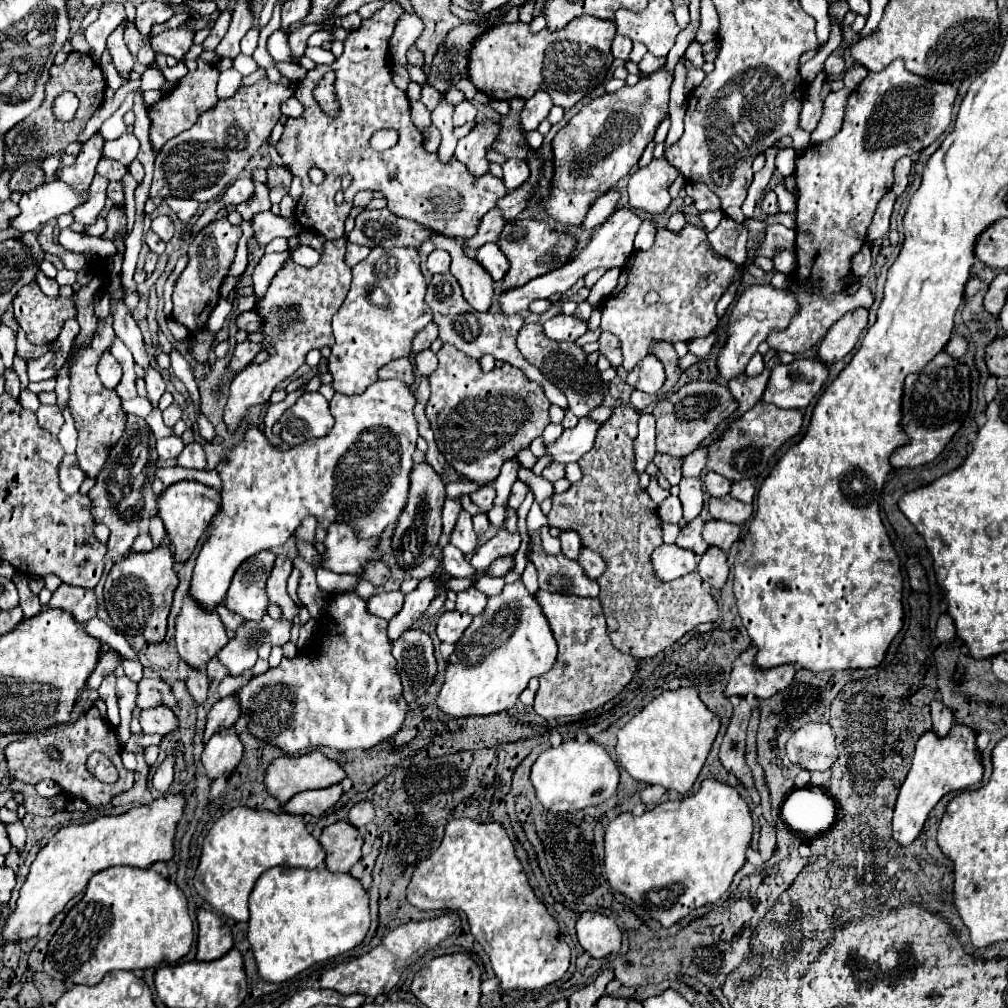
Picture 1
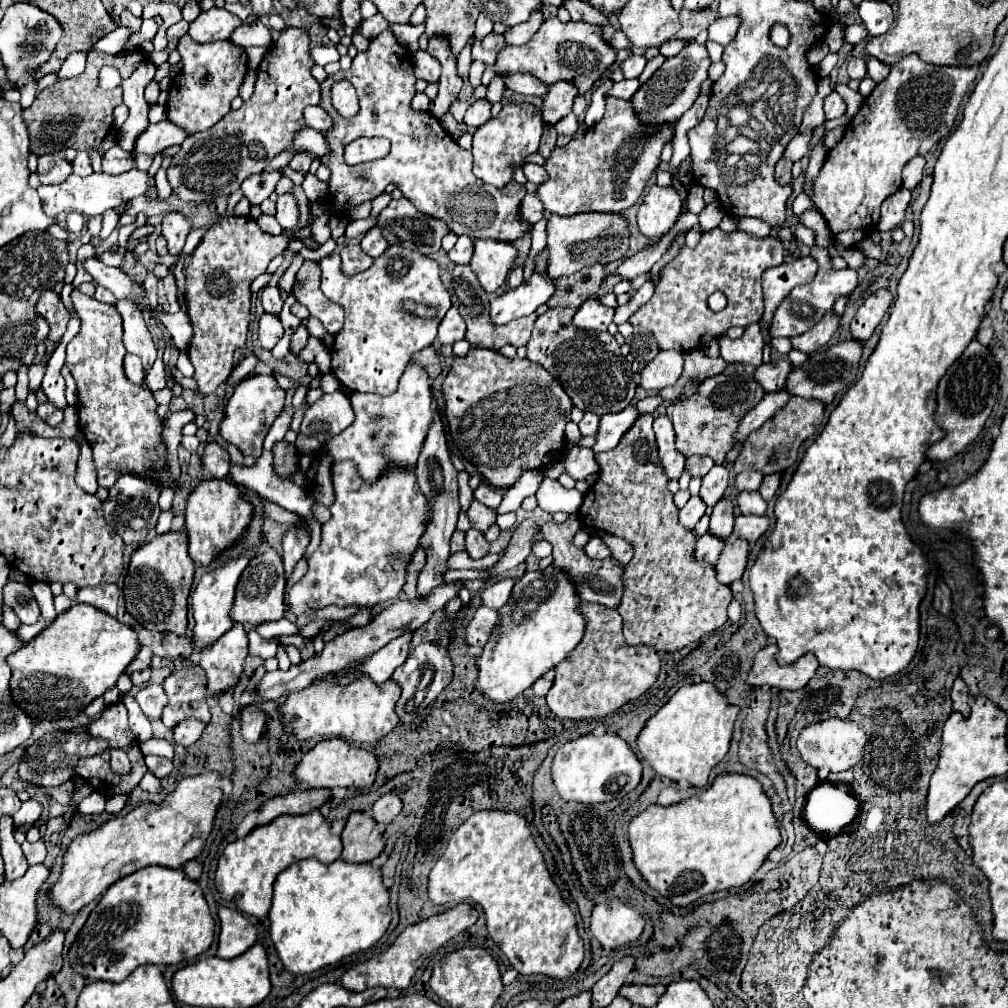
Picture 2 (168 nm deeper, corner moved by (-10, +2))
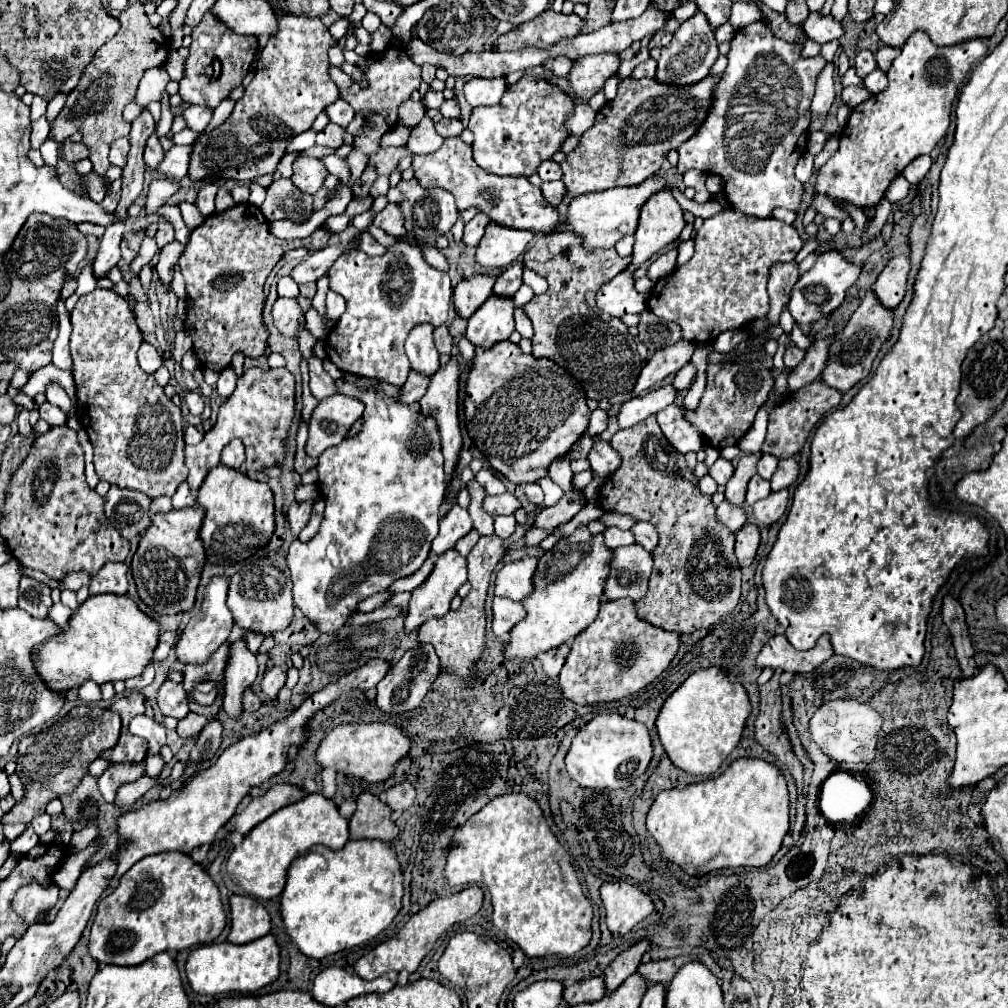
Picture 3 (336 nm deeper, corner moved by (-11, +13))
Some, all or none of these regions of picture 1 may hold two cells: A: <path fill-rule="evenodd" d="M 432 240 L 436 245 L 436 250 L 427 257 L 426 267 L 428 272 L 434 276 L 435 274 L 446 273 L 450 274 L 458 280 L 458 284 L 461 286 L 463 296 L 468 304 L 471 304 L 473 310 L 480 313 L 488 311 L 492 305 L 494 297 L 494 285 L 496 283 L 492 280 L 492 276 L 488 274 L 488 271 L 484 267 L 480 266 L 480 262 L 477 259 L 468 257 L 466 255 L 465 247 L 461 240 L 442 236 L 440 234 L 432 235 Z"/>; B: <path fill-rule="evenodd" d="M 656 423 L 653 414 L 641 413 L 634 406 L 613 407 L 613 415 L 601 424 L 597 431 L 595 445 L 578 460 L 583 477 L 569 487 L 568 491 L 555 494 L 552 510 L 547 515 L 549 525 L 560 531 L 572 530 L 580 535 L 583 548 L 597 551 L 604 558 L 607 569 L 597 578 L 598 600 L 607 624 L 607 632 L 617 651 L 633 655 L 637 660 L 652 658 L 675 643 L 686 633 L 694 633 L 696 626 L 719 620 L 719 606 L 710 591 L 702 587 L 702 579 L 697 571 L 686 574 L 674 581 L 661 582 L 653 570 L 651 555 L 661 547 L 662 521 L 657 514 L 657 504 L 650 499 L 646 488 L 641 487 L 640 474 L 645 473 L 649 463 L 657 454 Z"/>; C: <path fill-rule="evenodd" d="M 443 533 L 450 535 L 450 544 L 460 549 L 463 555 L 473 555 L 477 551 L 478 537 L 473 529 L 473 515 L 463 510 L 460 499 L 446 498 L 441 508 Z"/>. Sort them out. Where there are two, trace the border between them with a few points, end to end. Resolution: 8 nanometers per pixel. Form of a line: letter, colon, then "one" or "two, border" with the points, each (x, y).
A: two, border (437, 248), (443, 248), (450, 255), (449, 271)
B: two, border (641, 413), (638, 417), (638, 430), (633, 443), (633, 465), (639, 474)
C: two, border (463, 510), (458, 515), (451, 534)

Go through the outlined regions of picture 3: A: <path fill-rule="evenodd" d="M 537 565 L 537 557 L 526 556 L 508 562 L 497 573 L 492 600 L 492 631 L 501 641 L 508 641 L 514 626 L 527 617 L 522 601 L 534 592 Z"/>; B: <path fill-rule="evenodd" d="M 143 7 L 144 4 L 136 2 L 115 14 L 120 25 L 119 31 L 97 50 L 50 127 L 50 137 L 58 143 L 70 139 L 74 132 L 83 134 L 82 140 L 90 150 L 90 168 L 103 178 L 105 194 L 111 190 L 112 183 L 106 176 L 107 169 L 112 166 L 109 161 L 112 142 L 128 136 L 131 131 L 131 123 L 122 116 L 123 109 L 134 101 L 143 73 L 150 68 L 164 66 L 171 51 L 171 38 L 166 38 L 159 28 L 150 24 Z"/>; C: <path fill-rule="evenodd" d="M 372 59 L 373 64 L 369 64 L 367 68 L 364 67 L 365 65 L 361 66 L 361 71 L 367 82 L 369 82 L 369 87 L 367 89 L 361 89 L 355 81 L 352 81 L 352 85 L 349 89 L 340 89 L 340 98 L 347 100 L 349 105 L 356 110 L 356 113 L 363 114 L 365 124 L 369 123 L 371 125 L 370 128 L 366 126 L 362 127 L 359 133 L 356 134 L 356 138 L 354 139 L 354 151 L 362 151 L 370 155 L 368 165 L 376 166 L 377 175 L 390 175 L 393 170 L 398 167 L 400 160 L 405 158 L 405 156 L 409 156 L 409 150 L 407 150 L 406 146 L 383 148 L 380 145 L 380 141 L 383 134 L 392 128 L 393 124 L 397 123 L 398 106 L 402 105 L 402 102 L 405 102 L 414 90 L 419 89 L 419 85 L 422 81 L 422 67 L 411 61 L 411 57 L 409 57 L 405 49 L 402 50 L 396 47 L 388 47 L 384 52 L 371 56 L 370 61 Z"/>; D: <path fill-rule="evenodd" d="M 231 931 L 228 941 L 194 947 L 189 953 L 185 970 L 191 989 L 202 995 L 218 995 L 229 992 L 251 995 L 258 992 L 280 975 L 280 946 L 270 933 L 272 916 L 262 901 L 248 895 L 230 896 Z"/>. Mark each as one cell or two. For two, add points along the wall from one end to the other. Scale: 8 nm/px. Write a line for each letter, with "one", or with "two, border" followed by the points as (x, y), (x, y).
A: two, border (494, 596), (503, 596), (521, 601)
B: one
C: one
D: two, border (270, 933), (266, 933), (247, 943), (228, 941)

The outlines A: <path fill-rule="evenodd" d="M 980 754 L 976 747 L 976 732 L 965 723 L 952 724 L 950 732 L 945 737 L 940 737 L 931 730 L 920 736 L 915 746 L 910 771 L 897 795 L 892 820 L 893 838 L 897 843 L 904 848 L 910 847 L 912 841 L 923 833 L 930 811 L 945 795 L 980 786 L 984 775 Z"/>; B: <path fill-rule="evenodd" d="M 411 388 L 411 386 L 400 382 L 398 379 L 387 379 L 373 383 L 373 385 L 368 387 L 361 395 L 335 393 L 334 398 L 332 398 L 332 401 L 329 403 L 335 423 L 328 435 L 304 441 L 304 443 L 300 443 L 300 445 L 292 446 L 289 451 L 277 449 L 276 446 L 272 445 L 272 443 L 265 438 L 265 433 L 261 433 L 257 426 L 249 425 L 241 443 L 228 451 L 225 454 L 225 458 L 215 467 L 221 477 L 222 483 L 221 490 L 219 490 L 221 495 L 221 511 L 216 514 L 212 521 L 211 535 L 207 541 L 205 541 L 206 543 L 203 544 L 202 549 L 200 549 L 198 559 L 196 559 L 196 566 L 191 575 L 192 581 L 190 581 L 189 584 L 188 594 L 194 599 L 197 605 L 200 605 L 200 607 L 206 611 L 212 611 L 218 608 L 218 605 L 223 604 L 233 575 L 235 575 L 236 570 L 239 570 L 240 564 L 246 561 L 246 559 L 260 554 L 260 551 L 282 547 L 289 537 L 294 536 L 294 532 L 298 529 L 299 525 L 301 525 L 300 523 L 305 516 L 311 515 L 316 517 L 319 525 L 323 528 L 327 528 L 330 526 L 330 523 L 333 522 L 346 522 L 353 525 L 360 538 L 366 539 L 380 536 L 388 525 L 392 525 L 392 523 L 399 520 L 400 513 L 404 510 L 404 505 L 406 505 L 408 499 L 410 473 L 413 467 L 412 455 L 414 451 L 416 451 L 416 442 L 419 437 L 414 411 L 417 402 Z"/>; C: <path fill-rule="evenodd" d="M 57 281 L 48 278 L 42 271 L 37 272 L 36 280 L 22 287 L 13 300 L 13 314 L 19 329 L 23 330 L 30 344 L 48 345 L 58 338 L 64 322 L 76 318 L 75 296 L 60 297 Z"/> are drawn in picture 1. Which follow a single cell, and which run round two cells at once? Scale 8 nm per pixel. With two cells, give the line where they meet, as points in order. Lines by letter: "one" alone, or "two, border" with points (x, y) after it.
A: one
B: one
C: two, border (35, 280), (37, 285), (48, 296), (59, 296)

